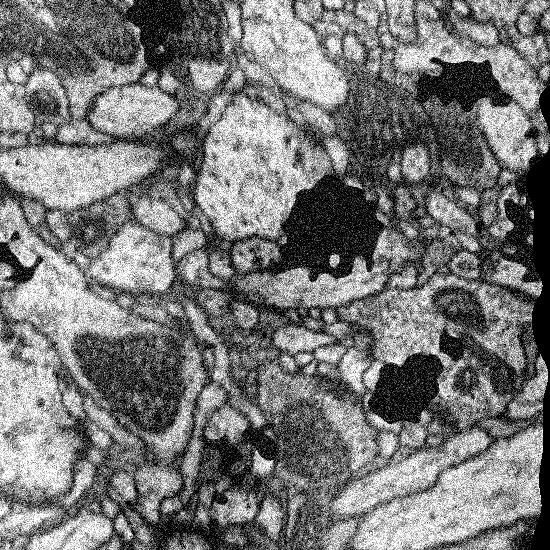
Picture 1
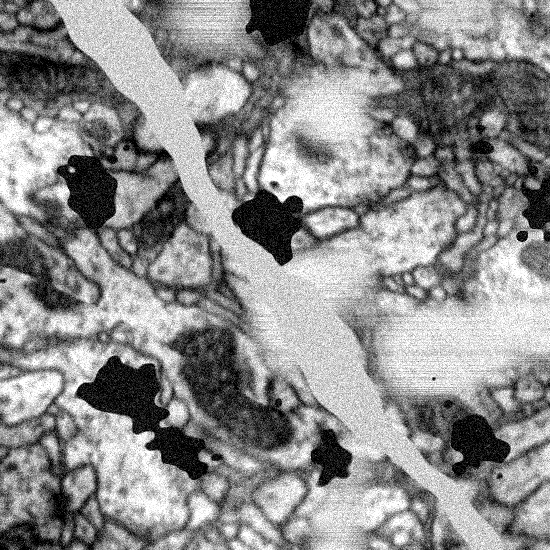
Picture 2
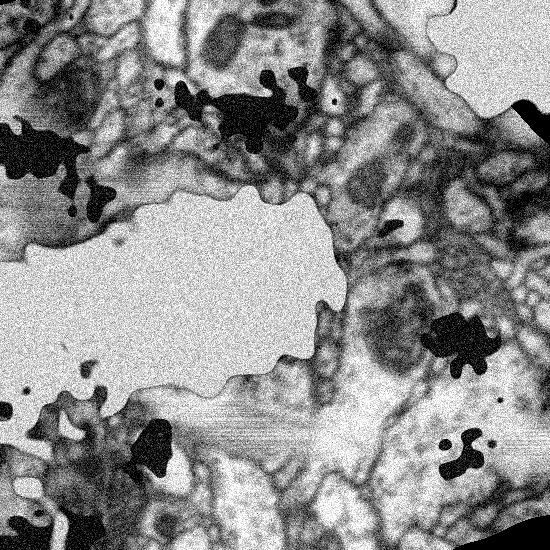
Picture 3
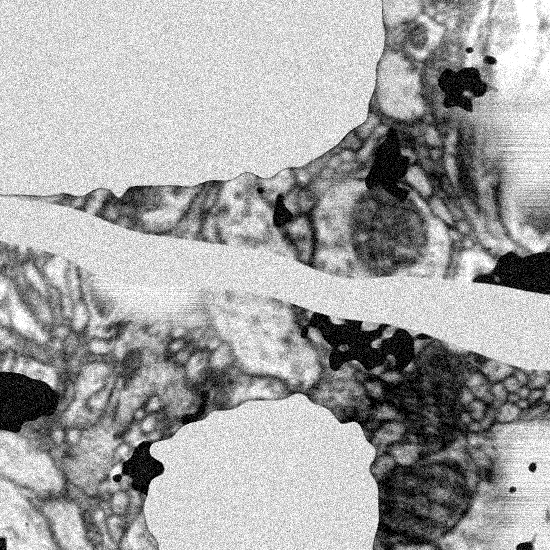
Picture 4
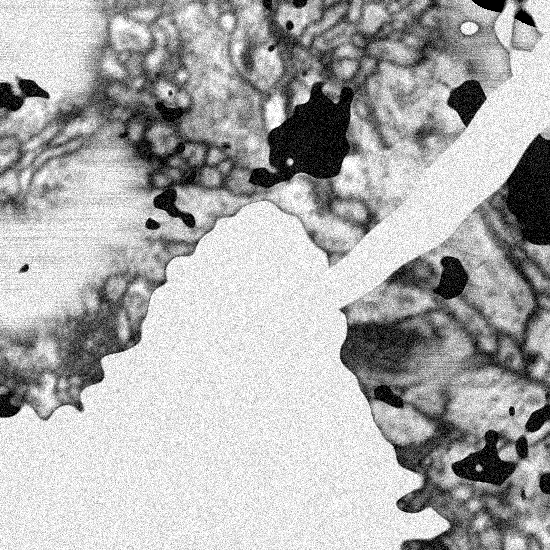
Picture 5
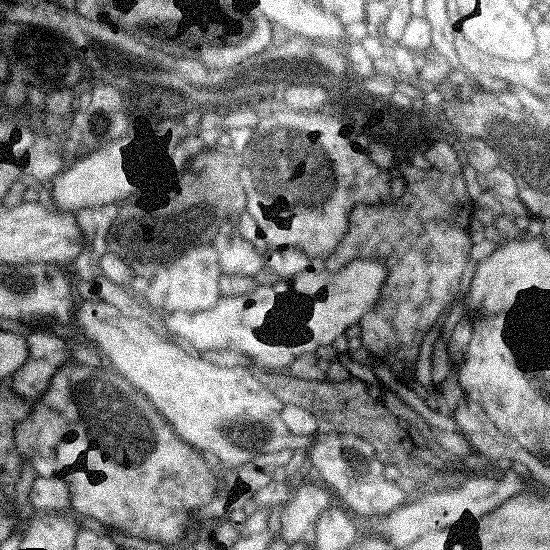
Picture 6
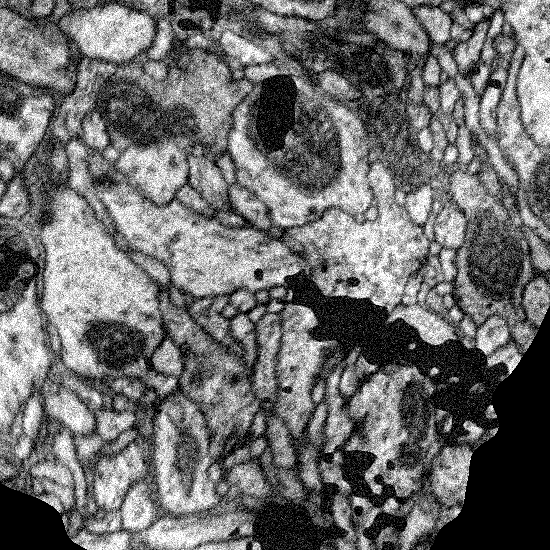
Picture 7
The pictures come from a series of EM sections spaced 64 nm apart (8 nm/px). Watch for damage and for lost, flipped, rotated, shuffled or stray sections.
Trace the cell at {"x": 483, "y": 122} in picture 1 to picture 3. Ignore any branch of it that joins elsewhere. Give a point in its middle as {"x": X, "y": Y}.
{"x": 58, "y": 52}

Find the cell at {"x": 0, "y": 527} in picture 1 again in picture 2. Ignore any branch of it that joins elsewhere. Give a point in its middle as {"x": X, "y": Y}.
{"x": 172, "y": 545}

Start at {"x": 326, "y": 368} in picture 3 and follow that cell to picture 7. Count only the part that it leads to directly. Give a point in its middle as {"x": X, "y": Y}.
{"x": 159, "y": 274}

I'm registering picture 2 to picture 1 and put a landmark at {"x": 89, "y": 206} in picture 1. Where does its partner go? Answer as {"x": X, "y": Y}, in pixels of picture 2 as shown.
{"x": 147, "y": 220}

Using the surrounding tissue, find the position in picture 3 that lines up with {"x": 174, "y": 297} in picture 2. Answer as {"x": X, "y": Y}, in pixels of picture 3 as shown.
{"x": 330, "y": 385}

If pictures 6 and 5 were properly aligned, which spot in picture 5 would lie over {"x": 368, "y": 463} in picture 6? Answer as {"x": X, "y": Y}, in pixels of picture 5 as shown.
{"x": 236, "y": 41}

